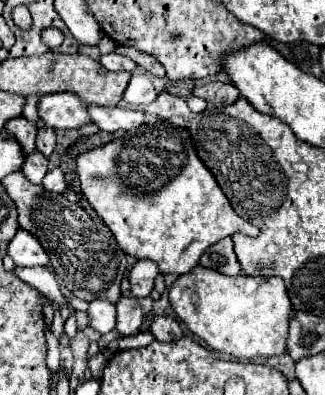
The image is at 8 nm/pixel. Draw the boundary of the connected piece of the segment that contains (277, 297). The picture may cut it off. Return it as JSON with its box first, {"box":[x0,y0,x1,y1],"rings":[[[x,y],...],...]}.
{"box":[170,266,294,360],"rings":[[[194,266],[172,284],[170,304],[188,330],[202,338],[212,350],[242,360],[280,356],[286,352],[288,324],[294,308],[280,278],[228,278],[220,272]]]}

